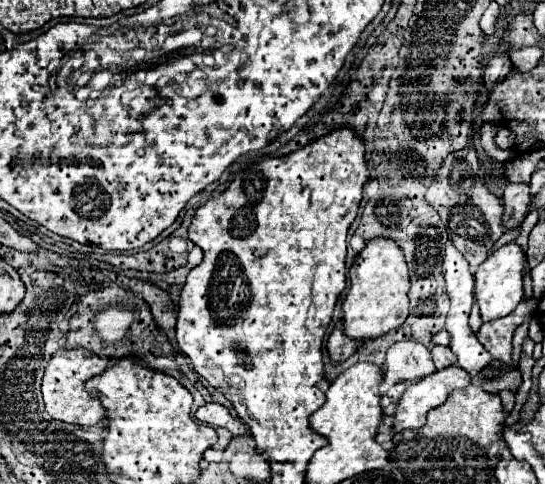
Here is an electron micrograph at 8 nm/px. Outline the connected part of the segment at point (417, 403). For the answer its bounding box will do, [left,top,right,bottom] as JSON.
[393,366,471,432]

